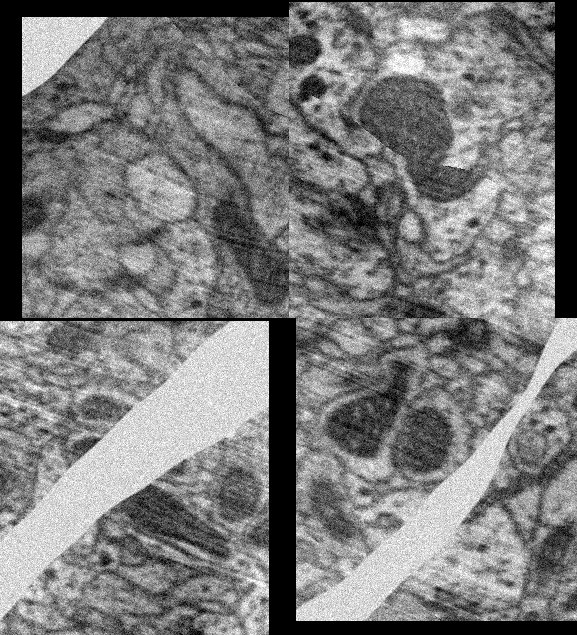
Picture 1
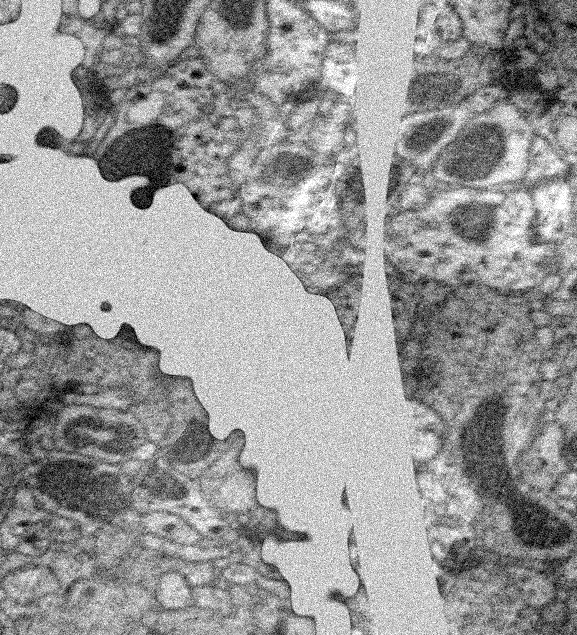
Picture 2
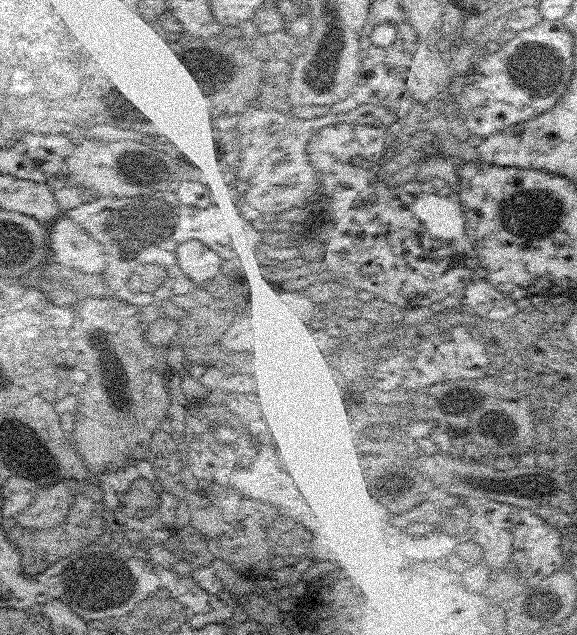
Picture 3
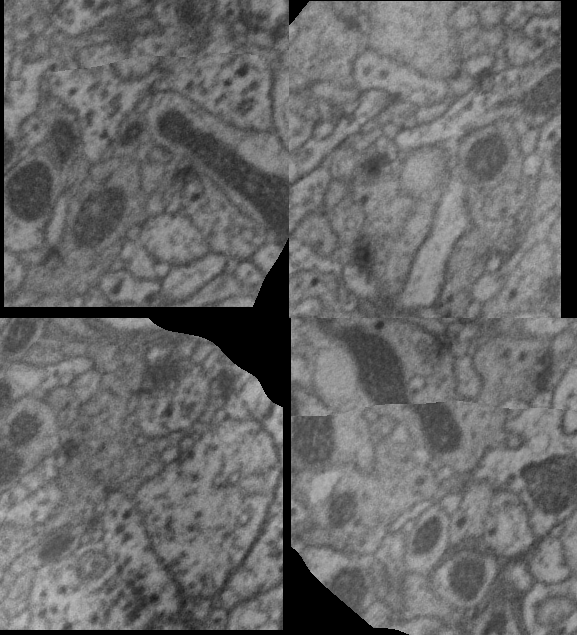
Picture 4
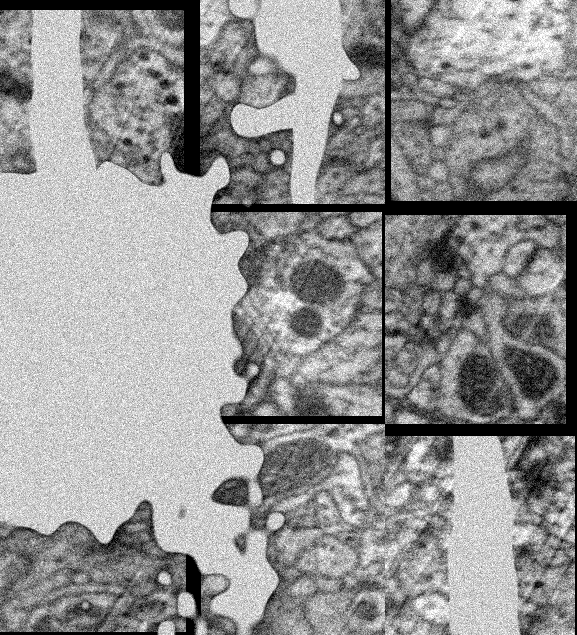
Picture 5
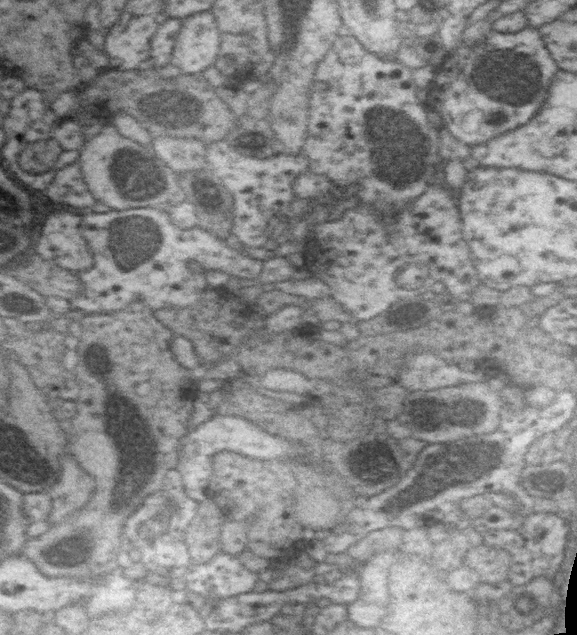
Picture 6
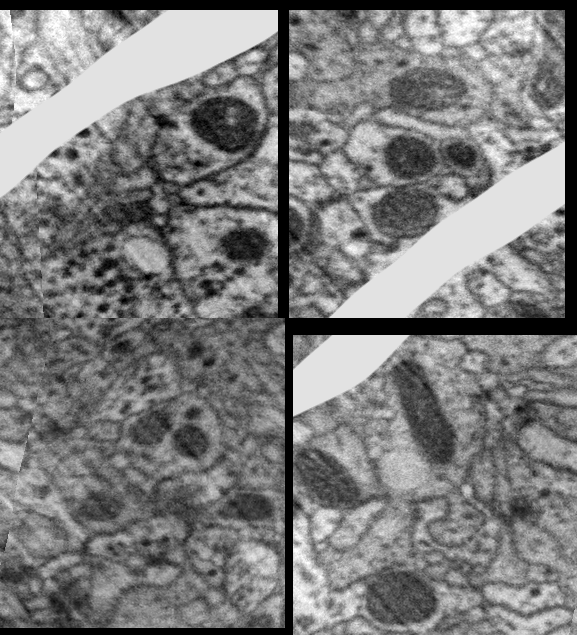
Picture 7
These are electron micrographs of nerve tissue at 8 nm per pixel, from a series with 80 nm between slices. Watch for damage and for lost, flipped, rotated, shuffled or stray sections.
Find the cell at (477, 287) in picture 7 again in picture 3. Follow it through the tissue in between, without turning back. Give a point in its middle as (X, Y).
(197, 263)

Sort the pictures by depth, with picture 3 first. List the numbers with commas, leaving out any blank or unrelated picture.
3, 7, 4, 6, 2, 5, 1

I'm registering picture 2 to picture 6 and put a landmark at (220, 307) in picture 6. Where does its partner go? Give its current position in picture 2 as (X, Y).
(354, 288)

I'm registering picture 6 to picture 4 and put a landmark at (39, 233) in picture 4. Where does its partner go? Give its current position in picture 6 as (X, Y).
(114, 143)

